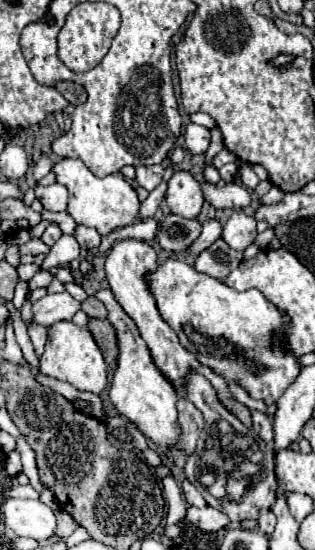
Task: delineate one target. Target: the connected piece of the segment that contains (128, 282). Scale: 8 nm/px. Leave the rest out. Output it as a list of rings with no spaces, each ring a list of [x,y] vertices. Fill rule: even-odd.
[[[126,239],[126,241],[120,241],[112,247],[112,255],[108,255],[106,259],[106,279],[110,283],[110,289],[112,293],[116,295],[116,301],[122,305],[122,309],[136,321],[136,325],[140,327],[140,335],[144,337],[150,353],[152,353],[152,359],[156,363],[156,367],[172,381],[174,387],[180,387],[180,383],[184,383],[184,367],[196,367],[196,371],[208,375],[210,383],[218,389],[218,391],[226,391],[226,393],[232,393],[234,399],[240,401],[240,385],[236,383],[226,383],[220,375],[216,375],[214,371],[208,371],[206,367],[202,367],[198,363],[198,359],[186,351],[180,341],[176,339],[176,333],[168,327],[168,323],[160,317],[158,309],[156,309],[156,299],[148,287],[148,275],[154,273],[158,267],[158,257],[156,257],[156,251],[144,243],[144,241],[136,241],[136,239]]]

